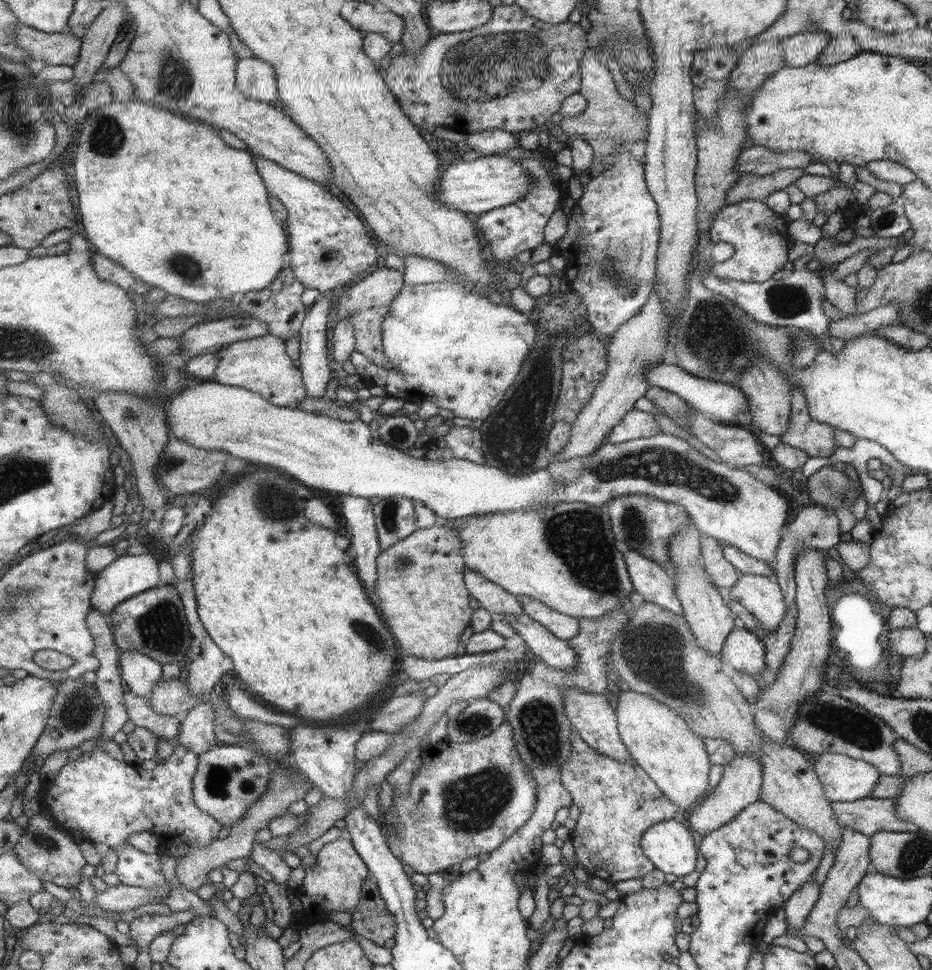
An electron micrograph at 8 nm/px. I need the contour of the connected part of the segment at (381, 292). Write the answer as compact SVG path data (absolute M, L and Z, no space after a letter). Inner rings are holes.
M381 267L373 270L366 278L339 296L337 302L336 320L345 317L351 321L354 328L354 350L369 359L375 366L390 368L390 360L383 354L381 342L381 321L384 314L388 312L389 303L395 298L404 284L404 276L401 272L391 268Z

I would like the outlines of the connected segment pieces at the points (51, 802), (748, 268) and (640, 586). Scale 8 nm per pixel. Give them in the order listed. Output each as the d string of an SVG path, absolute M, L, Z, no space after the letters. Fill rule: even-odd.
M91 744L79 760L60 769L52 783L43 782L39 793L43 814L55 821L62 831L80 832L84 842L101 842L116 850L116 874L120 884L139 888L164 886L159 853L177 860L184 858L192 848L201 848L217 839L222 826L196 806L192 798L192 776L199 758L183 746L175 746L173 754L161 764L143 770L124 760L115 760L109 752ZM133 832L149 832L158 839L158 852L149 854L127 843ZM172 848L174 853L172 854Z
M745 200L723 207L721 212L715 215L708 232L712 243L728 242L733 246L734 251L729 259L715 263L707 272L715 278L741 283L761 283L769 280L769 276L773 272L781 271L781 266L787 262L787 250L789 250L788 221L789 219L785 215L777 215L775 211L769 210L763 201Z
M628 549L622 557L634 592L641 594L645 602L665 607L673 614L683 614L673 577L663 567L636 550Z

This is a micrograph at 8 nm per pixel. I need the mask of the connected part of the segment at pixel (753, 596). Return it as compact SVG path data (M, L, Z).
M740 573L735 584L723 593L745 607L765 636L773 634L784 621L788 608L774 576Z

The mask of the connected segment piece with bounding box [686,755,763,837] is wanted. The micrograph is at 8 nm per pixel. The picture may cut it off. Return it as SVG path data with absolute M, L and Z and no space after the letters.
M737 755L727 765L723 766L721 777L714 789L702 799L695 807L687 812L689 828L696 832L697 836L705 836L732 821L752 802L760 798L760 786L763 781L761 763L757 763L751 755Z

